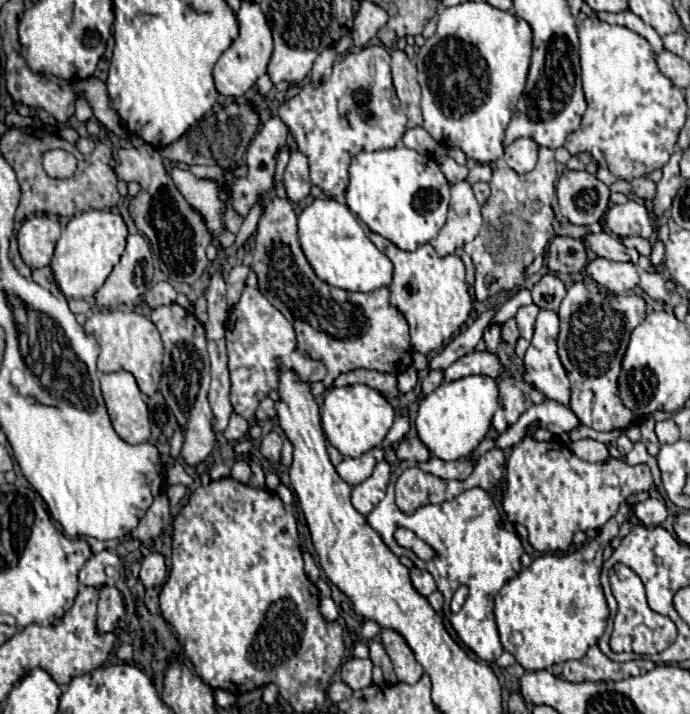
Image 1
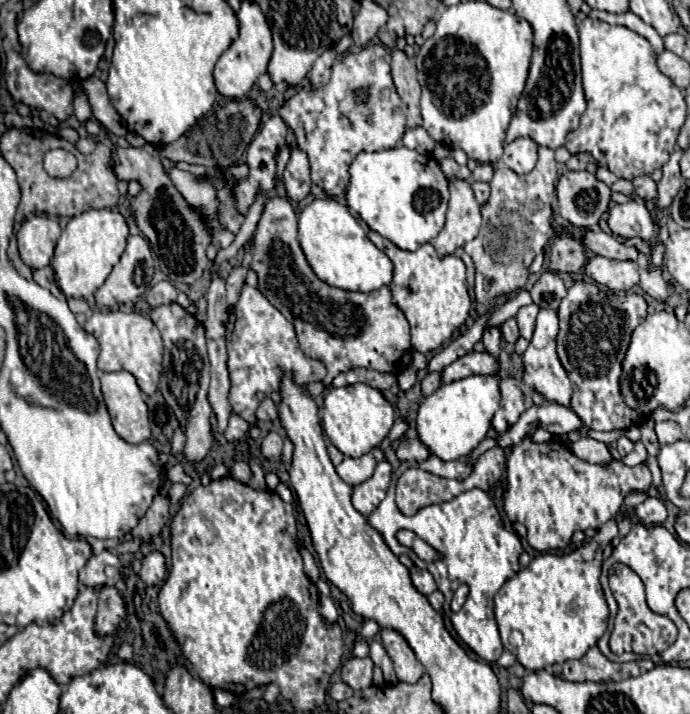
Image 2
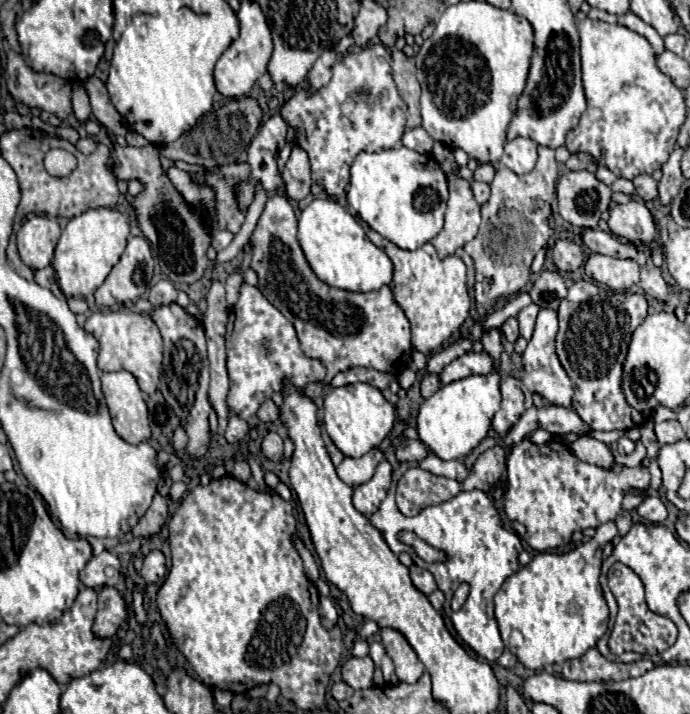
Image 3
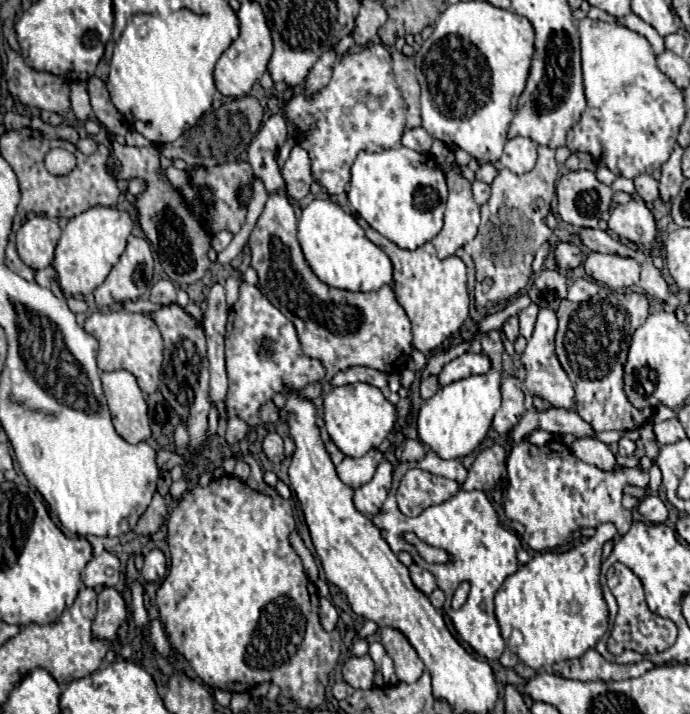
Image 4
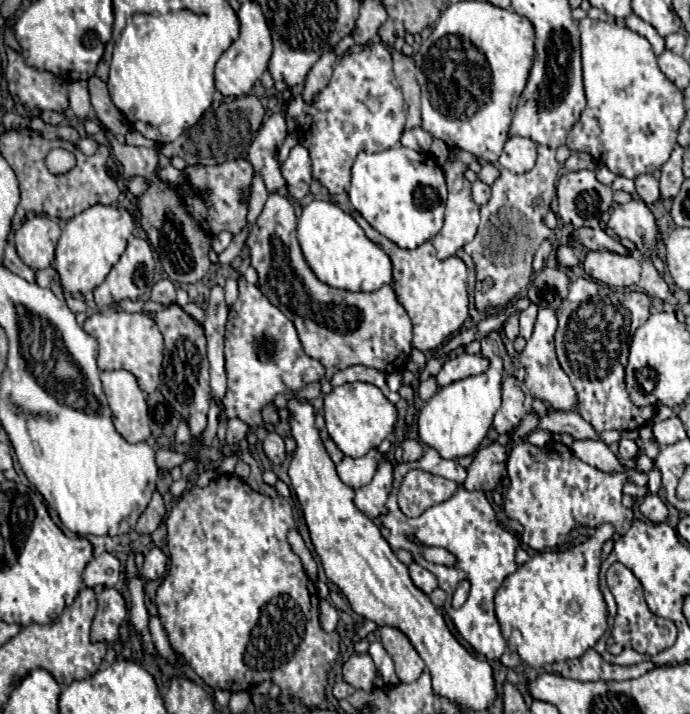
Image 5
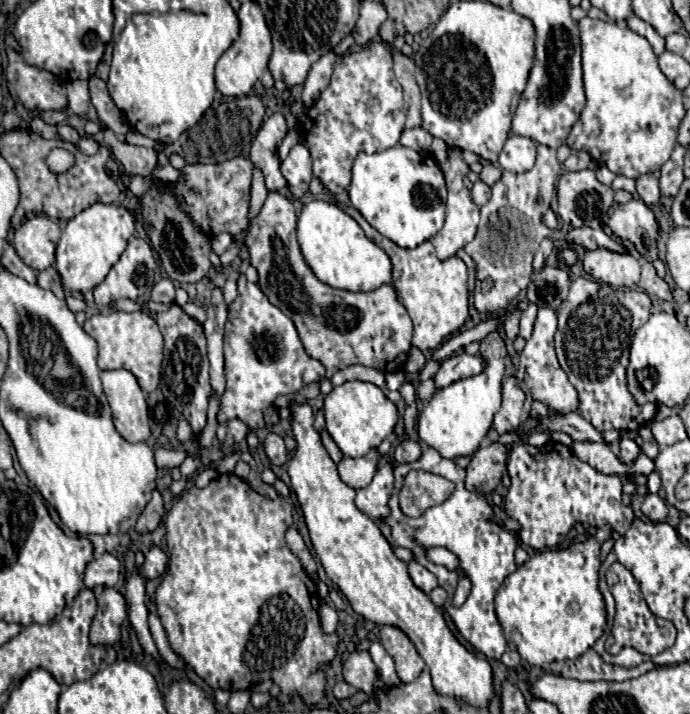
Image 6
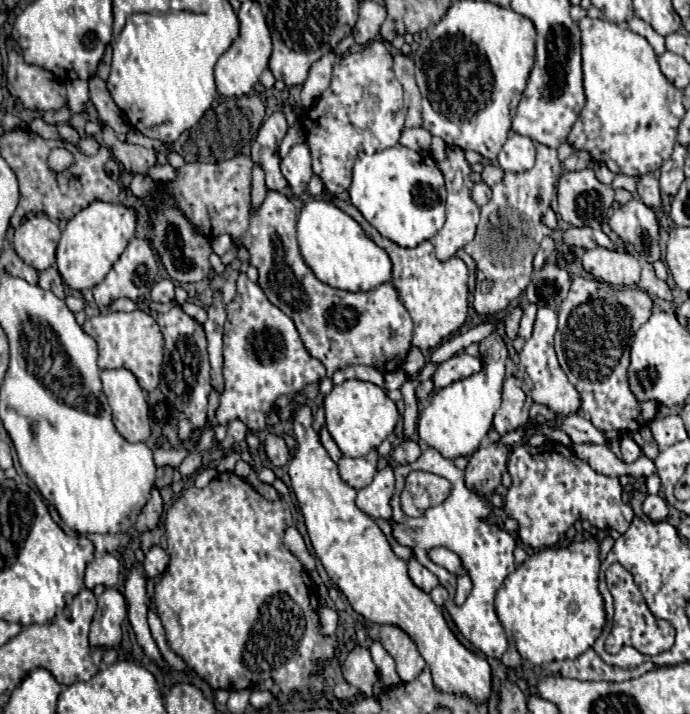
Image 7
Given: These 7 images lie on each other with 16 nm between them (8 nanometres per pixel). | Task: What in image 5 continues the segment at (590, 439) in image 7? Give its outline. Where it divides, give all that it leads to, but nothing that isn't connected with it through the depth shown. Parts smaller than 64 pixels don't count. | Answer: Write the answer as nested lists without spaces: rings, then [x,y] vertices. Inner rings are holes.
[[[550,410],[546,416],[538,416],[530,412],[528,420],[524,420],[520,428],[516,428],[514,432],[516,440],[538,428],[548,432],[566,432],[574,440],[600,440],[600,434],[578,412],[556,412],[556,410]]]

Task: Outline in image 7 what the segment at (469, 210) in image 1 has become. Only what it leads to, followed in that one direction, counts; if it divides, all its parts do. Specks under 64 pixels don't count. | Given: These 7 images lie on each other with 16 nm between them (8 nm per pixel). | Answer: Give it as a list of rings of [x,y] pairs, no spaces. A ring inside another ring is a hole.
[[[448,146],[446,148],[446,158],[436,162],[436,166],[440,168],[440,172],[444,174],[446,180],[446,192],[448,192],[448,200],[446,200],[446,224],[442,226],[442,230],[430,238],[430,242],[436,248],[436,256],[444,262],[448,258],[452,258],[460,248],[464,248],[468,242],[472,242],[478,220],[480,220],[480,208],[476,206],[476,202],[472,200],[470,192],[472,192],[472,166],[466,162],[464,158],[464,150],[458,146]]]

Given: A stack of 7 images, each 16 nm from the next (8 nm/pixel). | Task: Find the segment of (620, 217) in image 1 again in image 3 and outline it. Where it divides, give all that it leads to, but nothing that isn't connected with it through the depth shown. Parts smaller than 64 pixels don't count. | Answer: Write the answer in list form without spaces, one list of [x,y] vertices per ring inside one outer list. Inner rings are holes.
[[[630,200],[628,204],[616,204],[610,208],[608,226],[610,230],[626,240],[640,240],[646,248],[650,248],[656,238],[656,224],[644,202]]]

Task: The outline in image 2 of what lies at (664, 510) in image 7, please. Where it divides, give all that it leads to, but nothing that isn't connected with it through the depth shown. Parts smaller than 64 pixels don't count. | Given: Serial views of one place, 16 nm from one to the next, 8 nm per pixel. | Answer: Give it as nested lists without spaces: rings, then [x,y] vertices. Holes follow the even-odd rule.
[[[648,497],[636,508],[636,514],[644,524],[662,524],[666,520],[666,506],[660,498]]]

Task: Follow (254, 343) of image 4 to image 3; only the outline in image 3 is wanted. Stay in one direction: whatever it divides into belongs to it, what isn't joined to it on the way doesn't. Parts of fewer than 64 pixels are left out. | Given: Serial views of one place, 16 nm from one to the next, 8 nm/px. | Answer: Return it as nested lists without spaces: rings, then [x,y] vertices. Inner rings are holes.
[[[242,284],[240,298],[230,310],[232,320],[226,328],[226,366],[230,378],[228,390],[228,408],[230,416],[240,416],[248,422],[250,428],[258,426],[258,408],[264,400],[272,398],[274,392],[284,390],[284,382],[290,382],[294,388],[304,388],[310,382],[322,382],[326,368],[320,360],[308,358],[300,350],[294,324],[284,318],[284,314],[274,308],[266,296],[250,284]]]

